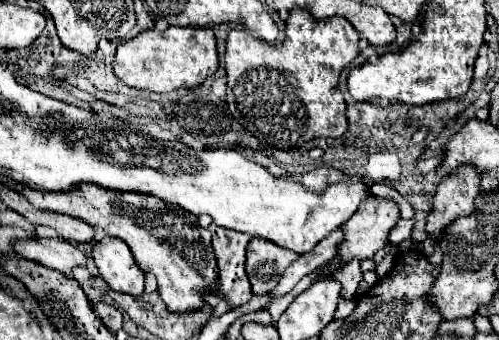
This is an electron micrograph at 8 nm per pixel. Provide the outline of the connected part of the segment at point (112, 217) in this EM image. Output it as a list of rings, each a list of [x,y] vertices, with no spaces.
[[[83,184],[75,190],[53,194],[29,186],[17,186],[23,196],[41,210],[53,210],[83,218],[91,226],[103,228],[107,236],[121,238],[133,252],[141,270],[151,270],[157,276],[157,286],[163,302],[171,312],[187,312],[203,306],[203,292],[215,288],[217,264],[211,248],[211,232],[201,228],[197,216],[167,204],[155,196],[135,192],[113,192],[95,184]]]

